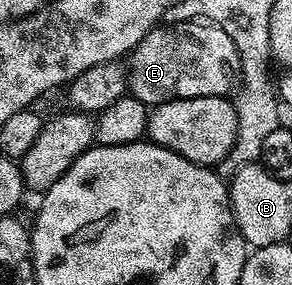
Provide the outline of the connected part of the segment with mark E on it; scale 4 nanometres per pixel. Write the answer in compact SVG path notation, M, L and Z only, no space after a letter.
M209 20L209 22L176 22L173 26L168 25L155 26L137 44L127 59L128 88L131 97L151 108L179 98L197 98L198 96L223 98L231 95L239 87L242 75L238 48L234 48L234 40L230 40L230 36L226 36L226 32L222 32L219 24Z

